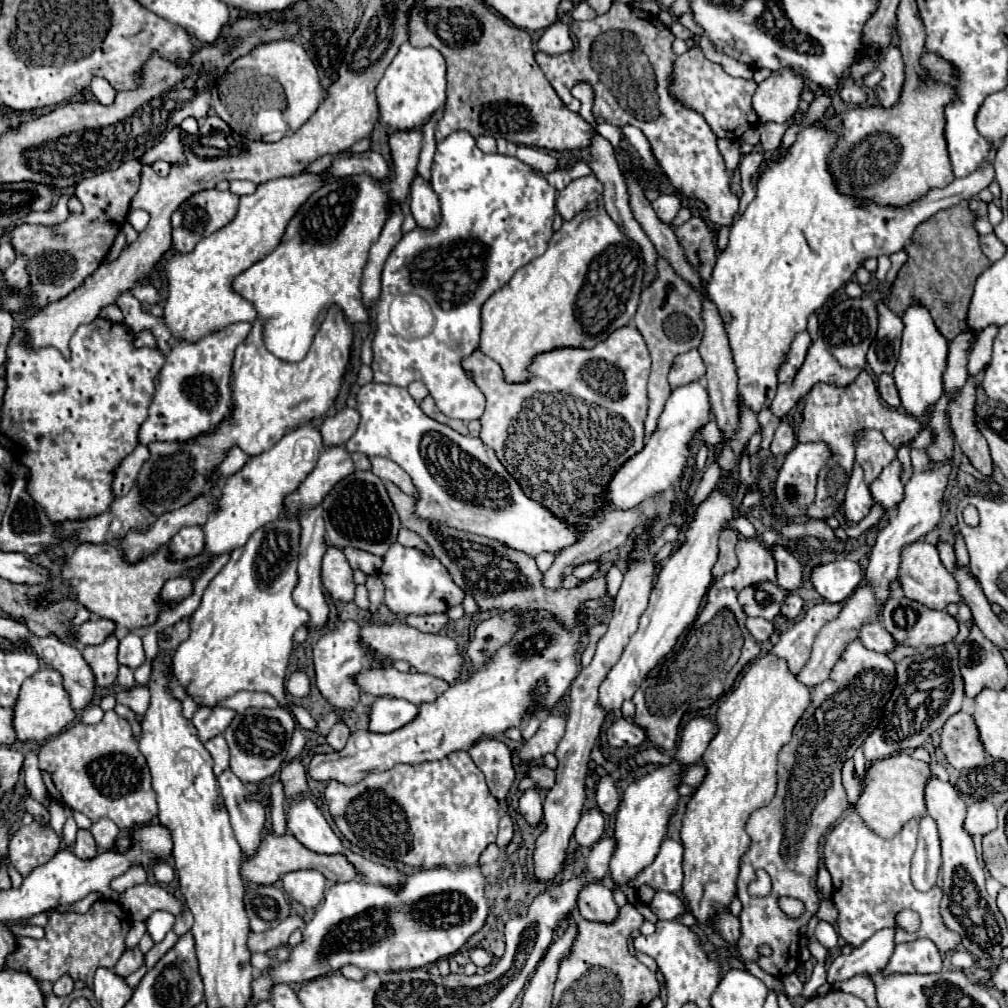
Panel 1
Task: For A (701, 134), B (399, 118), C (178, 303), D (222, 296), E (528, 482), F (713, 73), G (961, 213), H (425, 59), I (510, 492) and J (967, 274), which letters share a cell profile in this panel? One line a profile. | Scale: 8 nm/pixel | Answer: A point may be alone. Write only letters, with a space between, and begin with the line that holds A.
A
B H
C D
E
F
G J
I

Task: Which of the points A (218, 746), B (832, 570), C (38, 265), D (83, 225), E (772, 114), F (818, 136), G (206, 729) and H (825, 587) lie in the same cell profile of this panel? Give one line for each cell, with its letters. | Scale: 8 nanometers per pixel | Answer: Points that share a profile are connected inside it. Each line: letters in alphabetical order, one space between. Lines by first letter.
A
B H
C D
E
F
G

